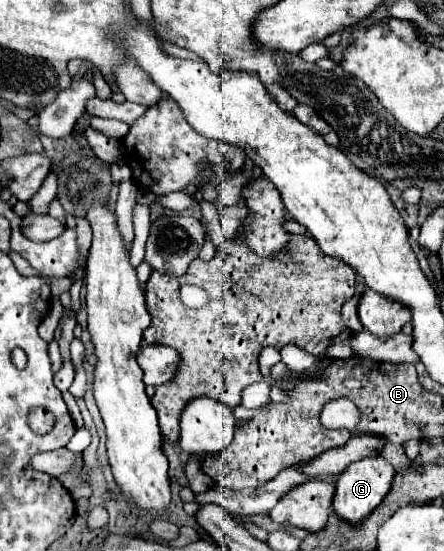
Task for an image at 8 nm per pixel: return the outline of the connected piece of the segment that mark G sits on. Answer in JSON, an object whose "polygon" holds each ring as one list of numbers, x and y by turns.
{"polygon":[[367,457,357,463,351,463,335,481,335,499,333,499,333,511,339,519,347,521,351,527,359,527,371,511,385,499,385,495,391,489,395,471,383,457]]}

